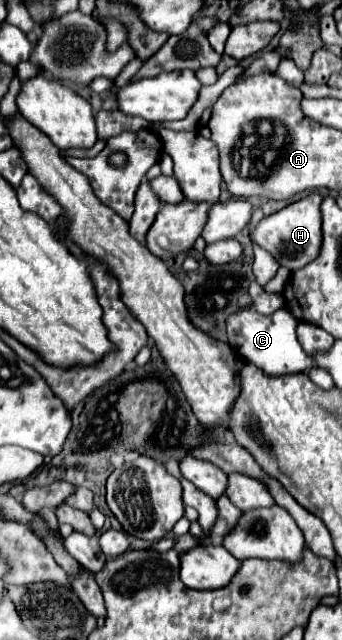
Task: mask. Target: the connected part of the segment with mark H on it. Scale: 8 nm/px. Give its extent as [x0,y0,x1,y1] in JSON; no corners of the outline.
[253,193,323,271]

